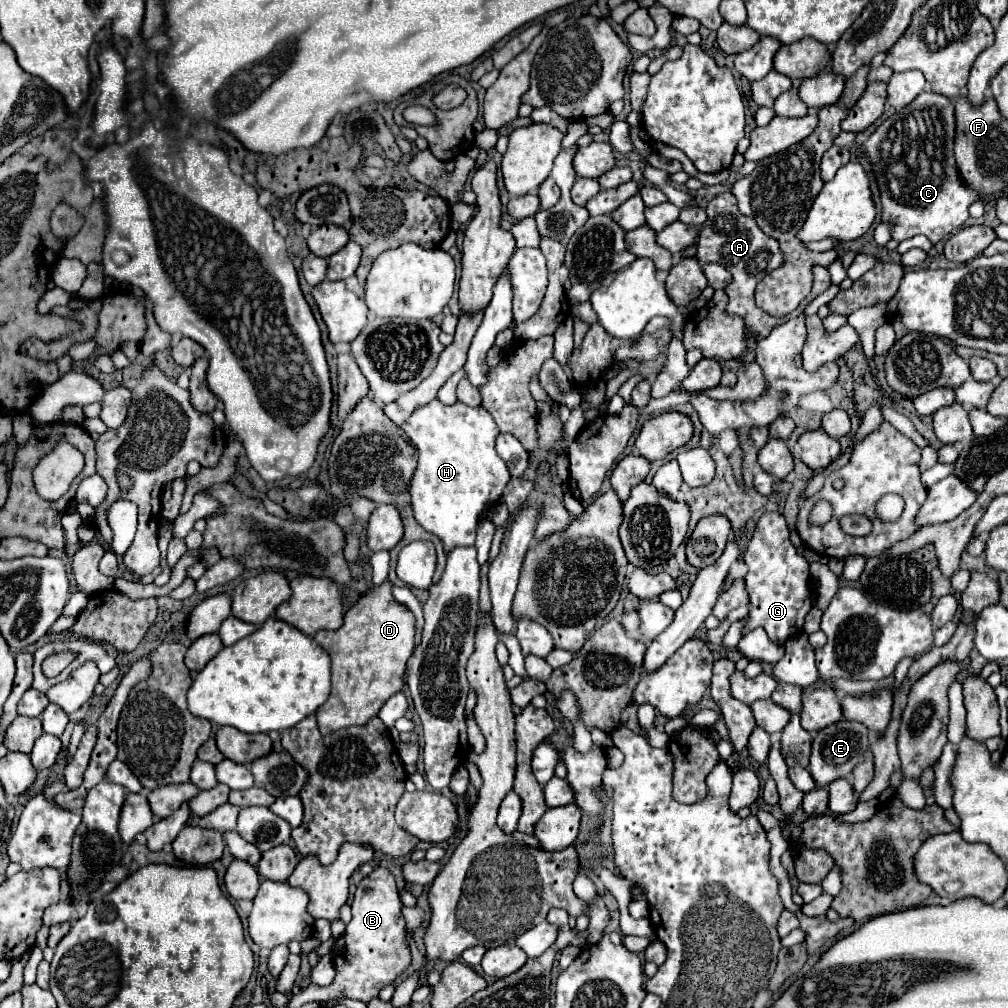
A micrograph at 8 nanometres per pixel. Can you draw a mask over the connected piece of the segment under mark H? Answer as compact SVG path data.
M432 400L420 408L416 408L406 422L400 424L400 428L406 432L410 442L418 450L418 468L410 482L410 496L412 496L412 510L418 524L438 536L444 544L444 552L452 552L460 546L474 546L476 528L480 522L480 516L484 510L496 500L500 500L502 490L506 488L510 480L510 472L506 468L506 462L498 456L494 442L500 434L494 418L484 408L470 408L462 402L456 402L452 406L442 404L440 400Z

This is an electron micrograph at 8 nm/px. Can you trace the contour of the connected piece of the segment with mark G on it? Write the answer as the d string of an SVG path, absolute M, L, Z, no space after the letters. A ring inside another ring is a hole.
M766 512L760 516L750 540L746 542L742 560L748 566L748 574L744 580L746 592L750 596L750 614L746 618L742 636L762 626L774 644L782 644L794 634L802 632L804 616L812 608L812 594L808 586L810 564L792 546L788 538L788 526L782 514Z

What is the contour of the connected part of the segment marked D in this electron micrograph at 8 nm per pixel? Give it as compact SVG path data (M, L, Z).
M388 580L366 590L346 612L344 624L338 630L320 630L314 636L332 660L332 692L316 712L320 732L364 726L380 712L382 704L390 696L404 688L402 676L416 646L414 636L416 618L404 604L394 600L392 584Z

